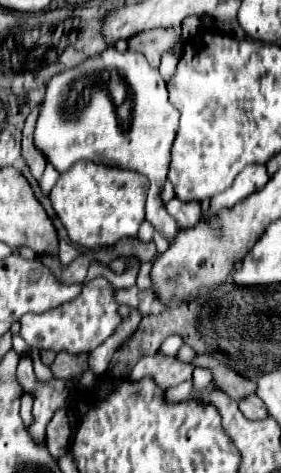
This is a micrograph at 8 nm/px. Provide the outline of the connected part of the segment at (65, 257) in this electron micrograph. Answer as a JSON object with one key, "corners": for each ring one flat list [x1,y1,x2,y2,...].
{"corners":[[62,239,59,240,59,243,60,246,58,258,63,265,68,265,72,262,72,257,75,257,78,252,76,252,76,250,72,248,72,245,68,244]]}

